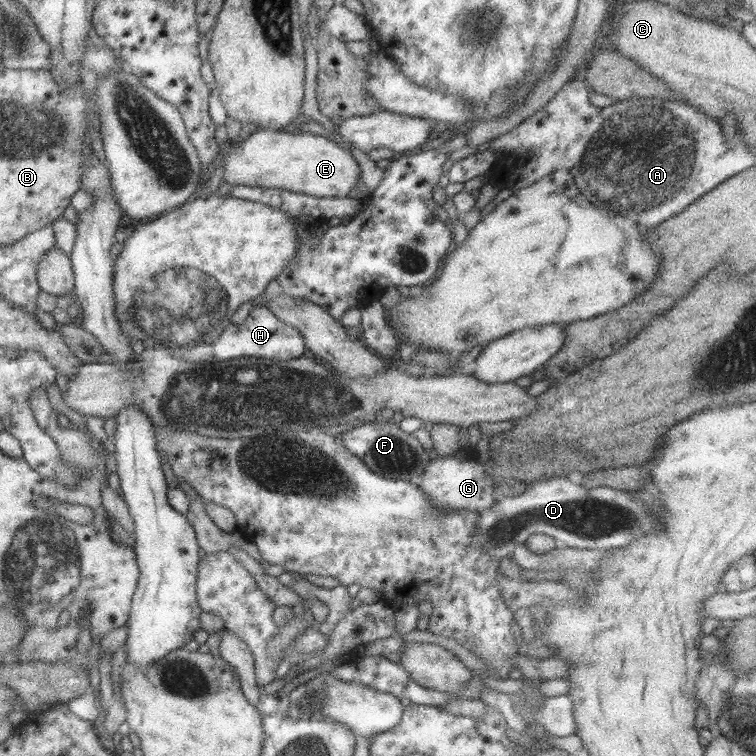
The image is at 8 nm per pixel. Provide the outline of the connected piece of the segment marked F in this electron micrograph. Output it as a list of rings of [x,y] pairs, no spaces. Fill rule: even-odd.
[[[371,420],[371,422],[359,424],[341,432],[341,441],[345,449],[361,459],[363,465],[374,474],[379,474],[382,478],[403,480],[413,485],[419,485],[422,482],[422,475],[430,461],[417,439],[412,434],[403,432],[390,420],[387,422]]]

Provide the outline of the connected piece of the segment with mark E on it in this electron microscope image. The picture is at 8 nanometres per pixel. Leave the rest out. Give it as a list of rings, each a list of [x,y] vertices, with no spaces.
[[[257,129],[243,142],[230,142],[222,149],[222,179],[231,185],[257,185],[285,189],[317,198],[345,197],[359,178],[359,166],[347,149],[335,144],[332,137],[313,136],[307,132]]]

